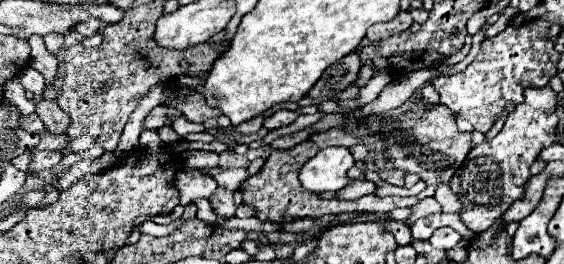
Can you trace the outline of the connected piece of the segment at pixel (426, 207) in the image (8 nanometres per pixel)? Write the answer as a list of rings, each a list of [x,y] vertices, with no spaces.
[[[425,198],[425,200],[421,200],[419,204],[413,206],[413,214],[411,214],[409,220],[405,220],[405,224],[411,226],[415,220],[419,220],[423,216],[429,216],[429,214],[437,214],[437,212],[441,212],[441,206],[437,204],[437,200],[435,198]]]

